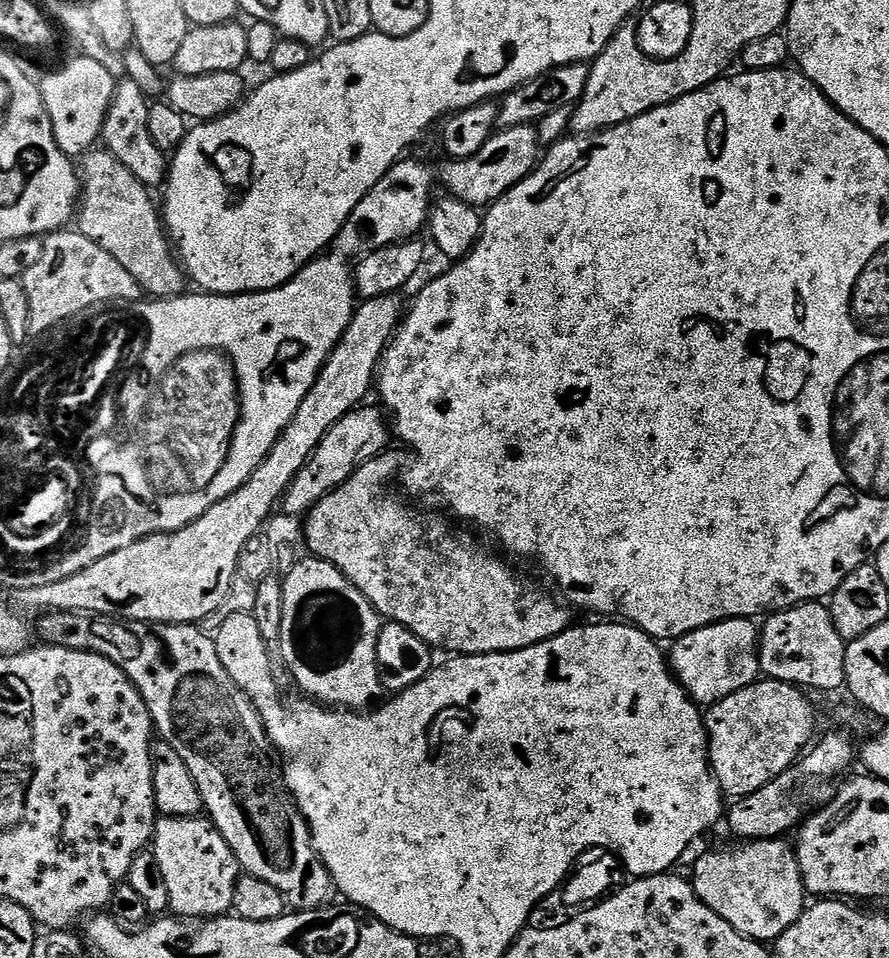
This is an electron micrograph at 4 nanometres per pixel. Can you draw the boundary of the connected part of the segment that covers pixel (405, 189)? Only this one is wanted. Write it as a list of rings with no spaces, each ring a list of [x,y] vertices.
[[[401,158],[386,175],[354,206],[350,218],[342,226],[334,241],[335,247],[345,257],[352,258],[363,252],[373,252],[396,244],[399,240],[410,240],[428,223],[428,214],[434,203],[432,196],[432,172],[416,160]]]

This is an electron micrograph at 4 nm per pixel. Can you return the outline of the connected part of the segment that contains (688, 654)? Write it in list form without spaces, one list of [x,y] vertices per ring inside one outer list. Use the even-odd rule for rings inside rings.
[[[739,616],[702,626],[681,636],[670,648],[670,667],[677,682],[697,705],[711,706],[761,679],[760,628],[752,618]]]

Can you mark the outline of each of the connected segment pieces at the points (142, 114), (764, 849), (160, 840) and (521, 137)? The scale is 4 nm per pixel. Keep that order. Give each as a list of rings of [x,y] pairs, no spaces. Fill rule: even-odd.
[[[124,78],[116,85],[112,105],[106,114],[102,144],[107,152],[118,158],[118,162],[122,162],[122,166],[126,166],[126,170],[130,170],[130,174],[134,174],[134,178],[138,178],[138,182],[144,184],[145,188],[156,190],[167,181],[169,157],[162,150],[158,150],[158,146],[154,146],[154,138],[150,138],[149,97],[144,96],[141,87],[132,80]]]
[[[787,839],[749,840],[736,842],[733,848],[724,848],[721,852],[708,852],[696,864],[696,869],[690,875],[690,883],[698,894],[700,901],[714,914],[718,914],[738,934],[748,936],[752,940],[774,942],[804,913],[806,893],[804,879],[800,873],[800,863],[796,857],[796,849]]]
[[[166,816],[157,819],[151,847],[158,858],[158,866],[162,866],[162,874],[166,877],[166,890],[170,890],[168,906],[175,915],[181,918],[211,918],[233,911],[234,890],[242,869],[226,838],[222,838],[218,829],[212,827],[211,820],[200,816]]]
[[[523,124],[513,128],[500,128],[478,150],[465,160],[452,160],[444,168],[444,184],[449,193],[457,200],[473,206],[487,206],[502,198],[518,182],[522,182],[532,173],[538,163],[542,145],[536,136],[535,127]]]

